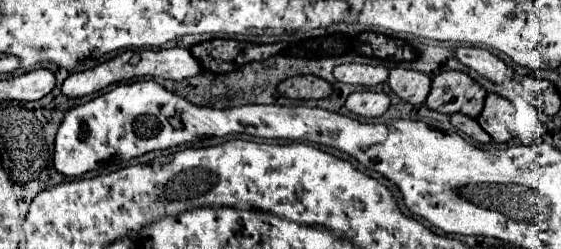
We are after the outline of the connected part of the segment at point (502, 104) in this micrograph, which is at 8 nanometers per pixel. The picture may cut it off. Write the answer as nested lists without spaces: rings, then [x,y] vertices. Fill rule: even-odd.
[[[488,93],[478,123],[496,143],[508,143],[514,137],[514,105],[500,95]]]

